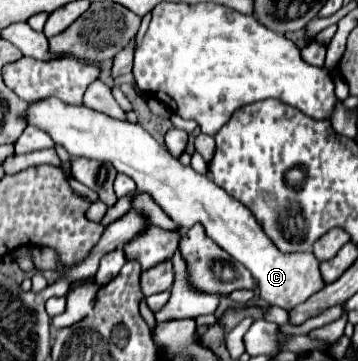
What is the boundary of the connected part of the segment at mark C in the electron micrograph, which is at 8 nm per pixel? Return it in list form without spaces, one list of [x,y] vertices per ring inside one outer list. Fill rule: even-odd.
[[[56,97],[30,103],[20,117],[28,125],[46,131],[56,145],[62,145],[70,153],[72,159],[88,157],[112,163],[116,171],[132,177],[138,185],[138,191],[148,193],[182,229],[202,223],[206,235],[252,273],[258,295],[268,305],[292,311],[294,305],[304,303],[310,295],[326,287],[318,267],[320,263],[312,253],[284,255],[278,247],[274,247],[272,239],[264,235],[264,229],[256,223],[256,217],[252,211],[248,211],[248,207],[244,207],[244,203],[232,199],[232,195],[218,187],[208,175],[200,175],[192,167],[182,165],[138,123],[112,119],[84,105],[68,105]]]

